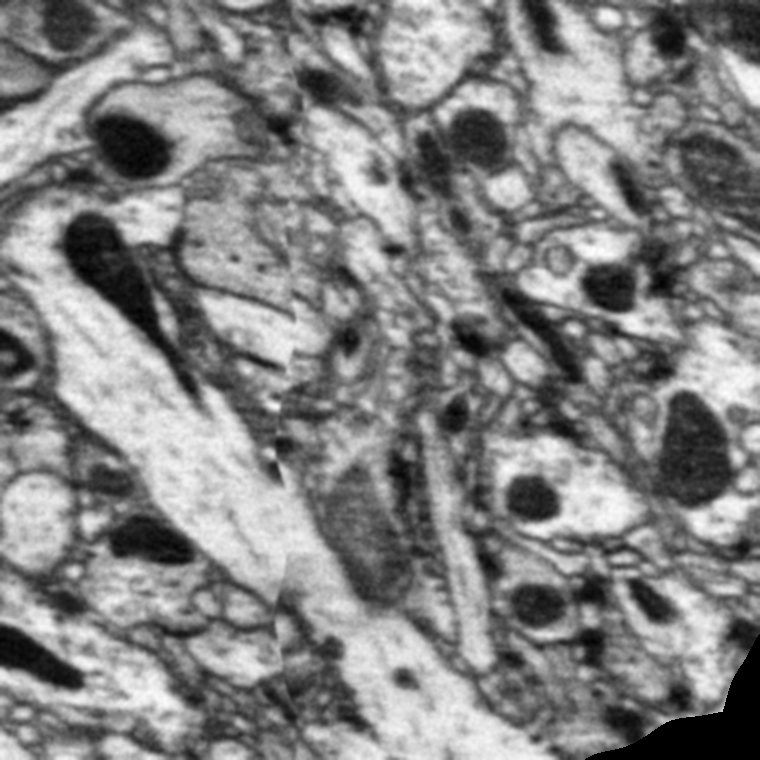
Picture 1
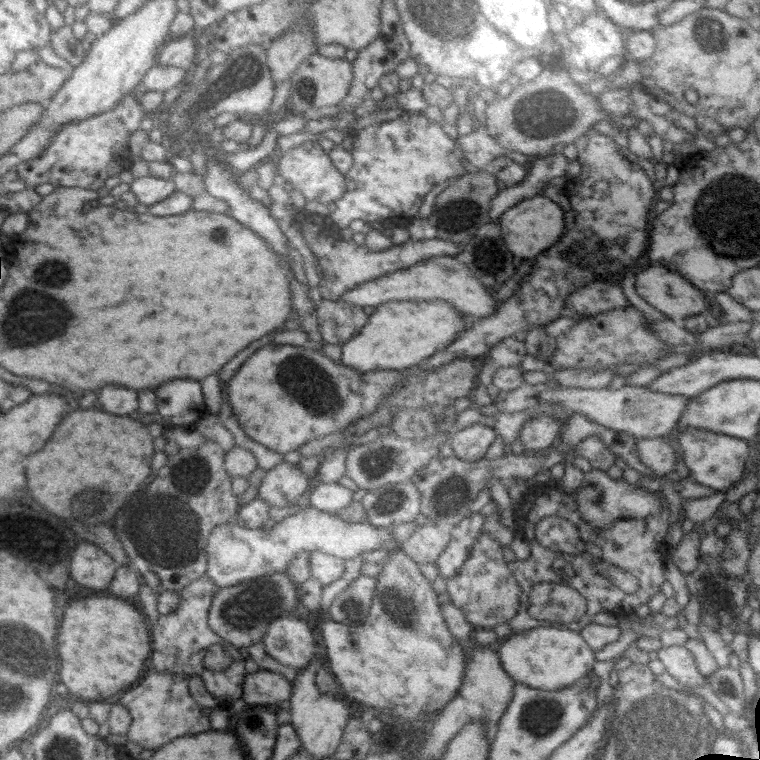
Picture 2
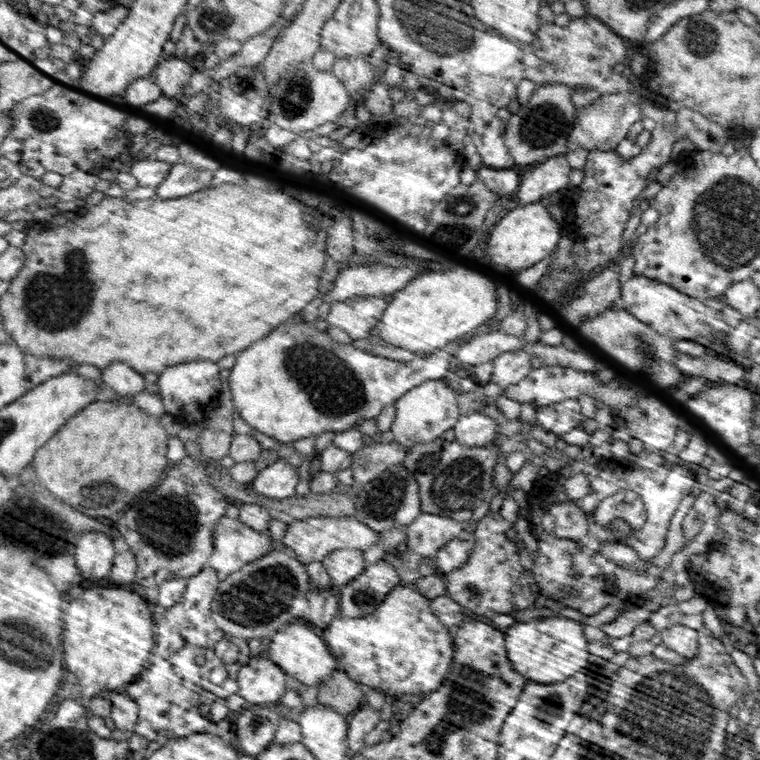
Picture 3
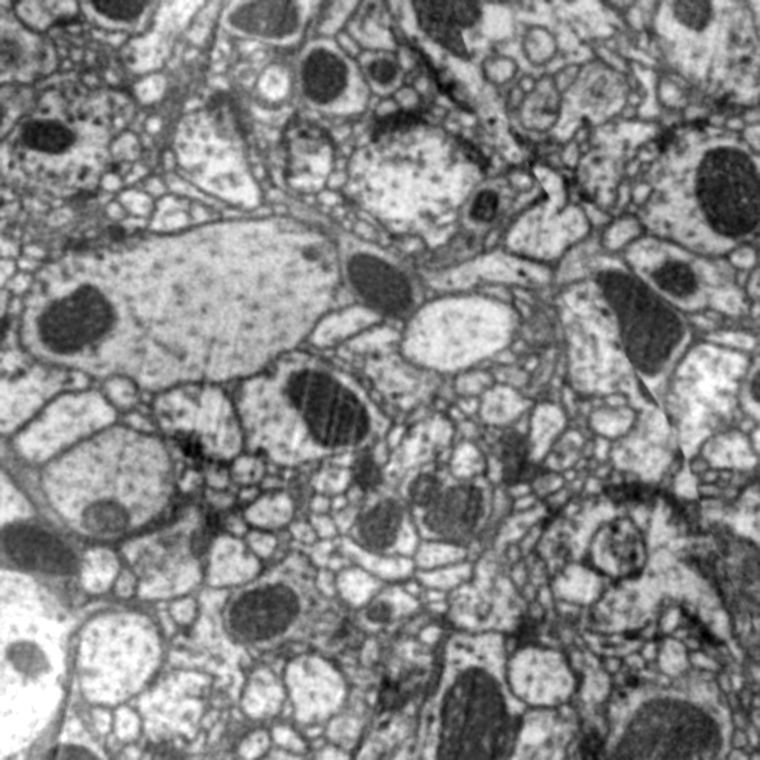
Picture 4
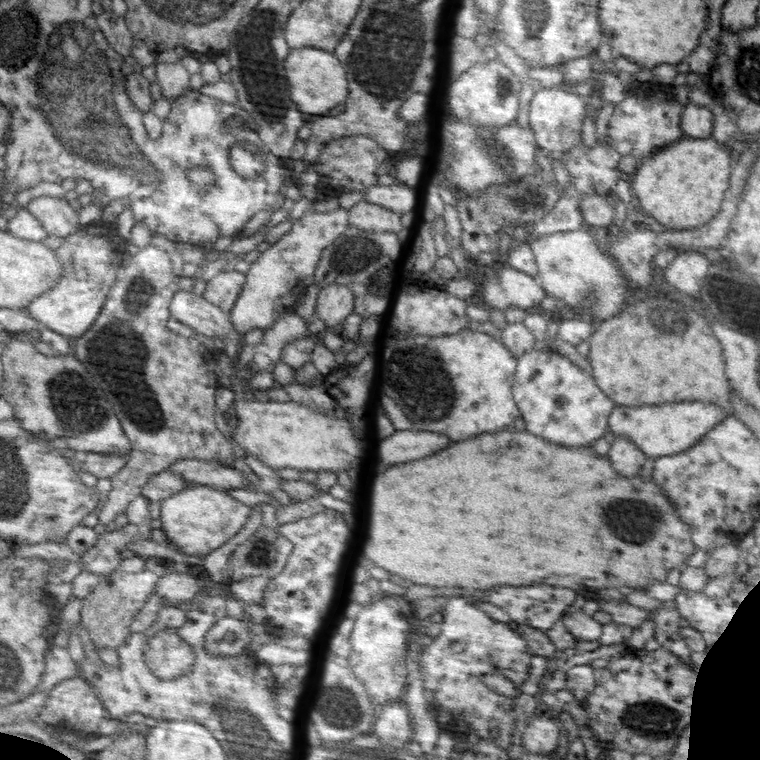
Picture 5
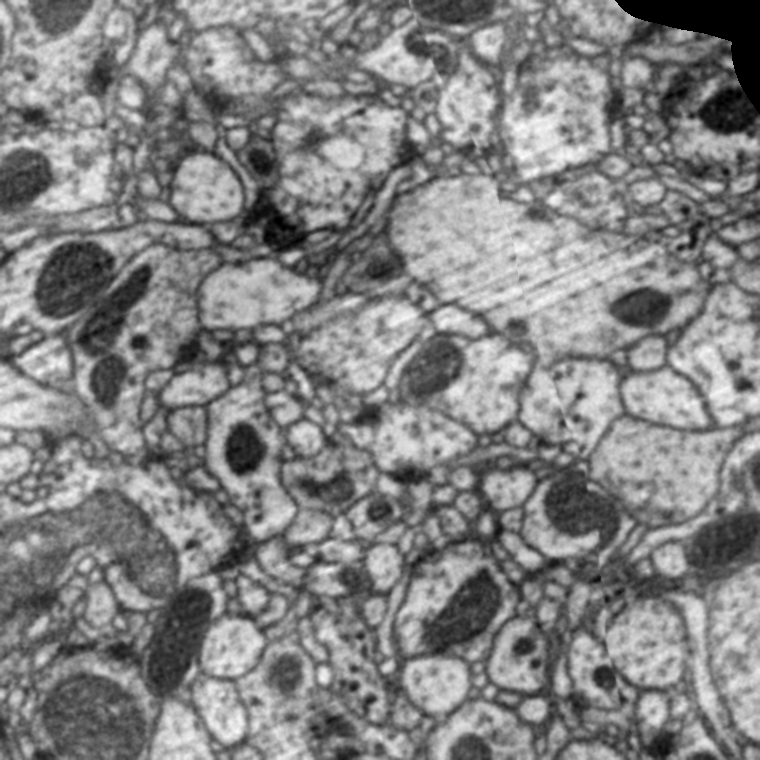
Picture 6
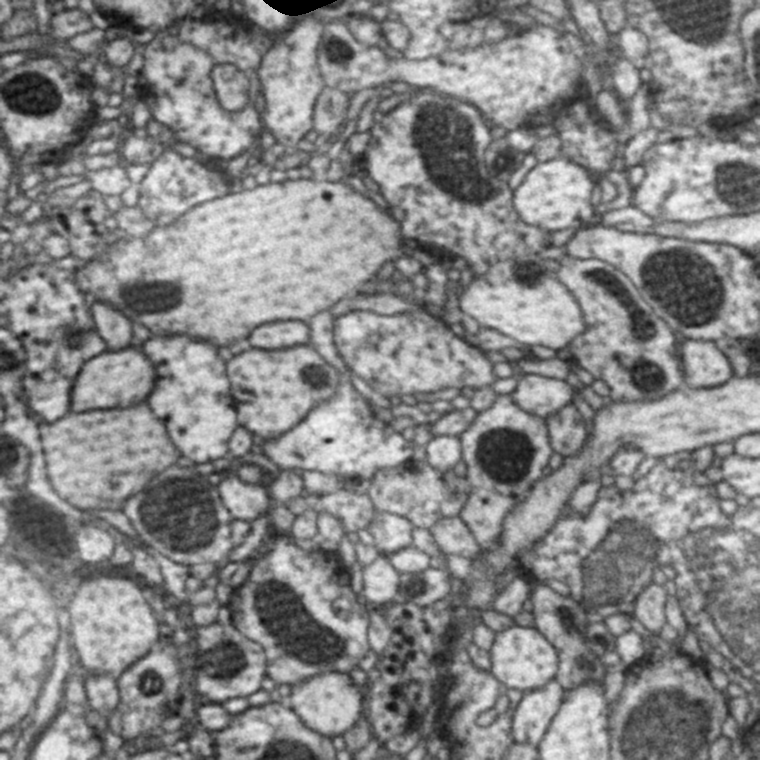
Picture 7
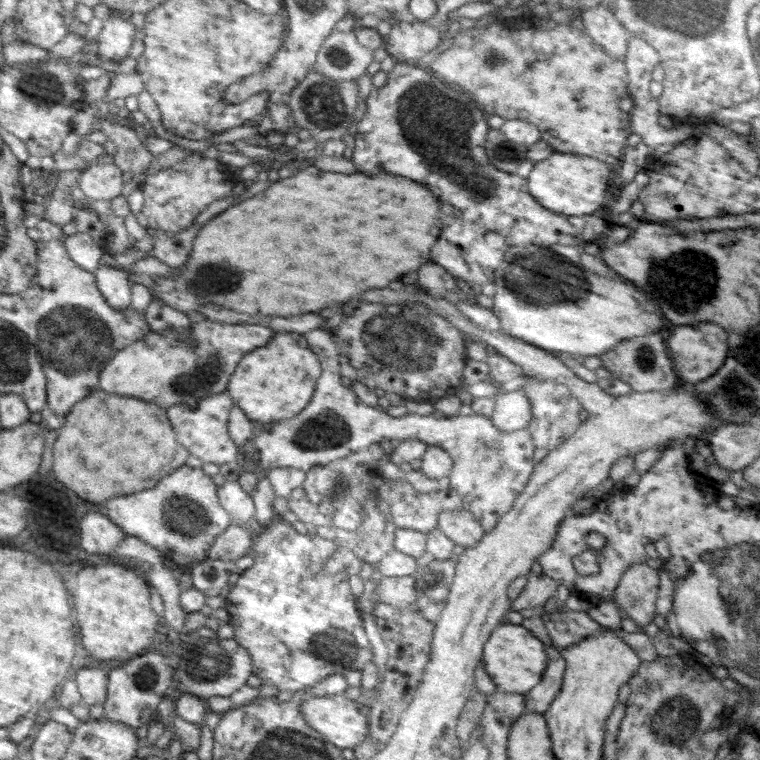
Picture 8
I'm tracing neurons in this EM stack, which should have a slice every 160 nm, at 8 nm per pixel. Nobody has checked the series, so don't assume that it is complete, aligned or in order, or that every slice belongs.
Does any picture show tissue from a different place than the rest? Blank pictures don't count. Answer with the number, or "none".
1

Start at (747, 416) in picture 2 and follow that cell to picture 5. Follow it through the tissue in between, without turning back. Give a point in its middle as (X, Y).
(91, 255)

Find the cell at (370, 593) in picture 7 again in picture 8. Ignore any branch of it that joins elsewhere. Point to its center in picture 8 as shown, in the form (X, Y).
(401, 592)

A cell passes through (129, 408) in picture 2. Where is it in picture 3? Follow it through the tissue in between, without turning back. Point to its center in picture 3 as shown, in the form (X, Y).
(120, 376)

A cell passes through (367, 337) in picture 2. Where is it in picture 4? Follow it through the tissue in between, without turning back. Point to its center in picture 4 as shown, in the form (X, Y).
(451, 334)

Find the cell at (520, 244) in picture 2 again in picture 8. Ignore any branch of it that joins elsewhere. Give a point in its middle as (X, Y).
(571, 185)

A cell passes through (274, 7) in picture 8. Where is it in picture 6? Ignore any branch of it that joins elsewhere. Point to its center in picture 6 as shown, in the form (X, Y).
(486, 43)

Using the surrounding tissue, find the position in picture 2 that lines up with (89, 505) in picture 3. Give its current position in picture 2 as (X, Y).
(85, 511)

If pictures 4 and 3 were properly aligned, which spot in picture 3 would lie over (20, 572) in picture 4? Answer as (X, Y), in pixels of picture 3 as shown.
(16, 551)

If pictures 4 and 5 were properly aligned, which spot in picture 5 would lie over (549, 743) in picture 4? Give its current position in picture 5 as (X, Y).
(315, 10)

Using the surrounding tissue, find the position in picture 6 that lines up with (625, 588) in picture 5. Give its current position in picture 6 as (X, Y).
(674, 241)

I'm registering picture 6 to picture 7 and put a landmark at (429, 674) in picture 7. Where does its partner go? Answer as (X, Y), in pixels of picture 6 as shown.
(327, 664)

